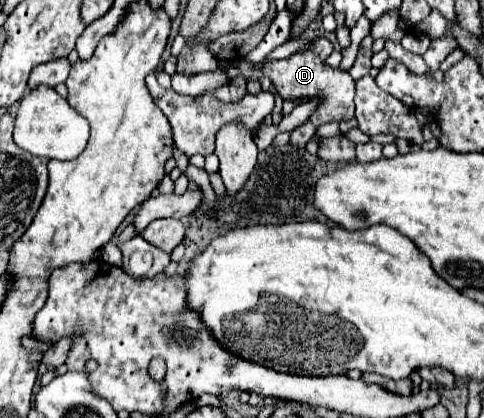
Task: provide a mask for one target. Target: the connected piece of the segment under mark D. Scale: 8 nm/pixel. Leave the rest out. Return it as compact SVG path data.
M317 37L313 40L311 48L305 52L297 52L293 54L291 58L280 59L277 62L269 62L265 68L255 68L254 63L247 61L239 61L238 69L242 76L246 80L258 80L262 76L267 76L275 88L277 88L277 94L285 100L293 100L293 98L299 98L299 96L317 96L317 94L323 94L325 96L325 102L323 106L319 106L315 110L315 114L305 122L301 124L299 128L295 128L291 132L291 144L303 148L317 132L317 128L321 124L327 124L327 122L339 122L339 120L351 120L353 118L353 98L355 98L355 80L349 76L349 72L341 72L339 68L329 68L323 64L323 60L327 58L334 50L333 44L324 37Z

